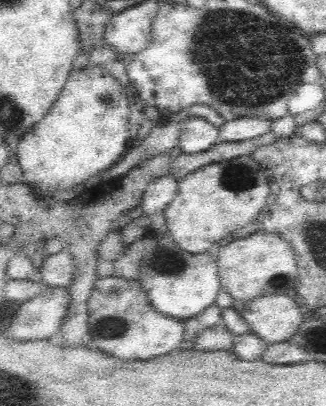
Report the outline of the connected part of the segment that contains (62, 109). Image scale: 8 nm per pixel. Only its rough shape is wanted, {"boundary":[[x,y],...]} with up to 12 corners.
{"boundary":[[72,70],[19,139],[38,196],[78,191],[127,152],[132,96]]}

